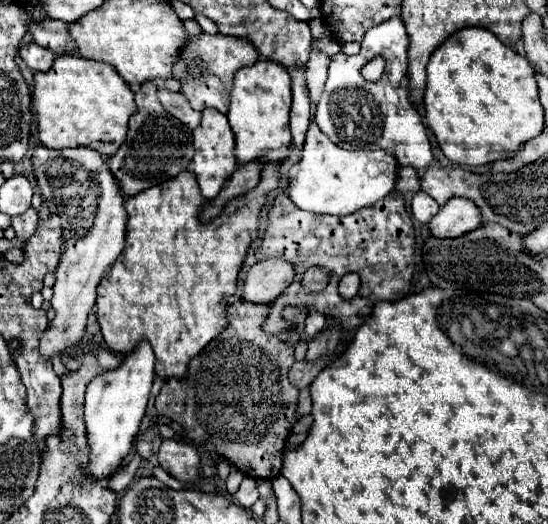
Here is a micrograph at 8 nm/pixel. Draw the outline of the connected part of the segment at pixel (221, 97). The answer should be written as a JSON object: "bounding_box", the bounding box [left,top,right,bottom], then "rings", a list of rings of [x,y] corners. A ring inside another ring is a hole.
{"bounding_box":[173,33,259,113],"rings":[[[201,33],[189,39],[185,47],[181,47],[173,67],[173,77],[181,81],[181,95],[185,95],[185,99],[191,103],[195,111],[213,107],[213,109],[219,109],[221,113],[227,113],[235,71],[239,67],[253,65],[257,59],[259,55],[249,39],[229,37],[223,33],[215,33],[215,35]]]}

